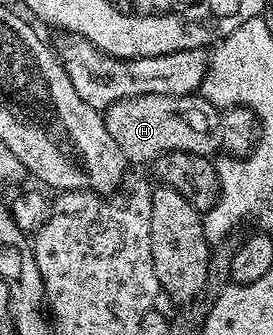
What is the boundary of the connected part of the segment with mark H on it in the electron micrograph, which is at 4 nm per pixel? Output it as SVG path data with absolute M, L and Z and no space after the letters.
M140 94L124 98L105 109L104 119L112 142L120 146L131 165L149 165L166 152L191 152L211 158L222 153L227 157L243 157L256 143L256 117L250 109L241 106L221 109L201 94Z

